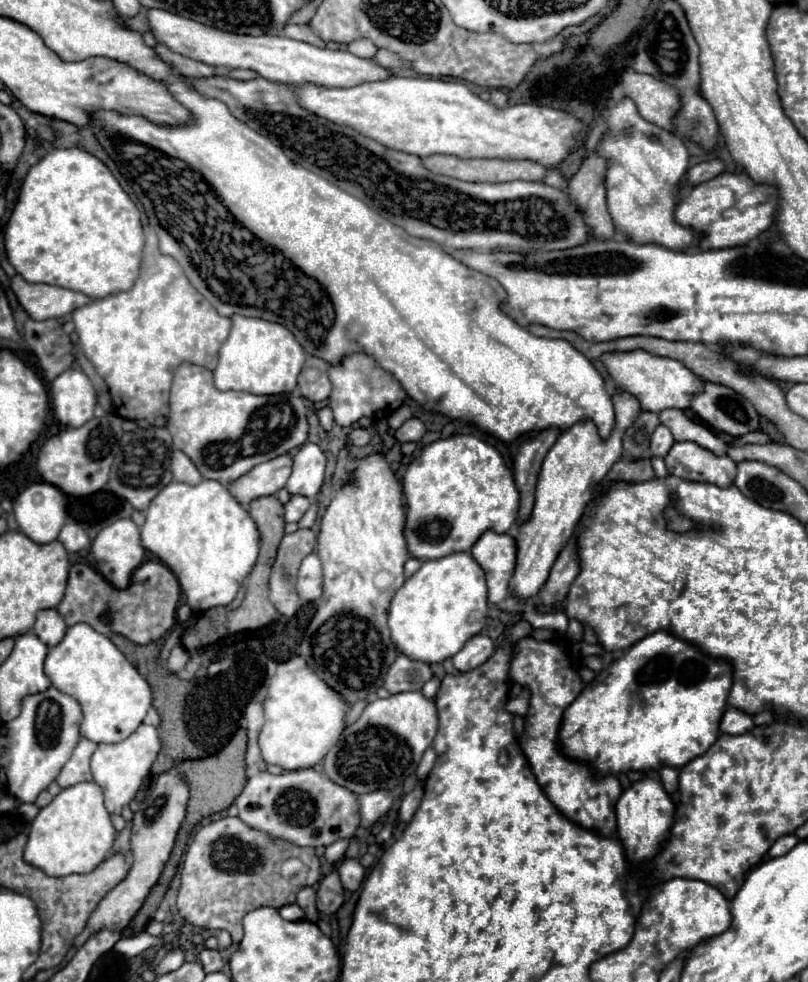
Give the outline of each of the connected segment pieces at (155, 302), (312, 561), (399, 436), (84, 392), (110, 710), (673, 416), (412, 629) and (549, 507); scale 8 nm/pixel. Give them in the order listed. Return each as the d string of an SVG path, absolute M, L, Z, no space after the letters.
M150 226L144 228L144 234L144 258L136 284L126 292L114 292L106 298L92 300L90 304L76 308L72 322L78 334L78 348L108 384L116 414L130 420L148 420L152 426L166 426L168 392L174 370L182 362L214 370L218 362L218 350L230 332L230 318L220 316L212 304L208 304L208 300L204 300L204 296L192 288L190 280L184 276L184 270L172 256L160 254L158 236Z
M310 554L302 560L296 590L304 602L312 602L322 596L322 564L316 554Z
M410 418L396 430L396 440L398 442L418 442L424 436L424 432L426 432L426 428L424 428L422 420Z
M70 368L62 372L50 386L54 416L70 428L78 428L94 418L96 392L90 378L78 370Z
M74 624L66 630L64 640L48 650L44 672L52 680L52 686L78 700L84 720L80 734L96 744L116 744L126 740L144 720L152 692L140 672L124 658L124 654L88 624Z
M664 410L664 412L660 412L660 422L670 428L672 436L676 438L676 442L694 442L694 444L710 450L716 456L724 456L726 454L724 448L728 448L728 446L726 446L724 440L720 440L706 426L690 420L680 410Z
M456 552L440 560L424 562L420 570L412 574L394 594L388 610L392 642L404 656L426 664L452 658L456 670L460 672L468 672L484 664L494 654L494 642L488 636L478 634L484 628L486 618L486 578L484 570L476 564L476 560L472 560L470 552Z
M616 388L612 394L616 424L612 434L604 440L598 434L598 428L592 420L580 420L570 426L566 432L560 434L556 444L544 458L544 470L540 470L538 486L536 486L536 500L530 520L526 520L516 530L516 544L518 544L518 560L516 570L512 576L512 594L520 600L532 598L540 592L544 582L548 580L548 572L564 548L572 538L586 504L592 500L596 484L604 480L612 464L622 456L622 436L632 426L632 422L640 416L642 408L636 396Z

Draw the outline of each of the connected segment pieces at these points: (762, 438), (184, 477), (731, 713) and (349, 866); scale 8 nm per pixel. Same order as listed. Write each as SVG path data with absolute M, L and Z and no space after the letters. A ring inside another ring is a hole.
M750 432L750 434L742 436L742 438L732 440L730 444L750 444L750 442L756 442L756 444L766 444L766 442L770 442L770 438L768 438L764 432Z
M172 450L172 458L170 458L170 470L174 480L178 482L186 482L186 484L198 484L202 480L198 468L192 464L192 460L188 460L188 456L184 456L184 452L180 450Z
M728 708L724 714L722 714L722 720L720 720L720 732L728 732L728 734L744 734L748 730L754 728L754 722L752 722L752 716L744 714L742 710L736 710L736 708Z
M346 858L340 868L338 868L338 874L340 874L340 880L342 880L342 886L350 892L356 892L364 880L364 866L356 860L356 858Z

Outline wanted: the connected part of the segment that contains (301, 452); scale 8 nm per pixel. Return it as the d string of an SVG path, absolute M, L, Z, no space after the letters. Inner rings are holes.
M304 442L292 456L292 462L292 474L286 482L286 490L290 494L300 494L308 498L316 496L324 482L326 470L326 456L320 446Z

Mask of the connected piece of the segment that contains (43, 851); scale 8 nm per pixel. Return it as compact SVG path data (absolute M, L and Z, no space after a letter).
M80 782L72 788L64 788L32 820L24 860L44 870L48 876L92 872L92 868L96 868L108 852L112 852L114 836L116 830L110 822L108 810L104 808L102 788L96 782Z

